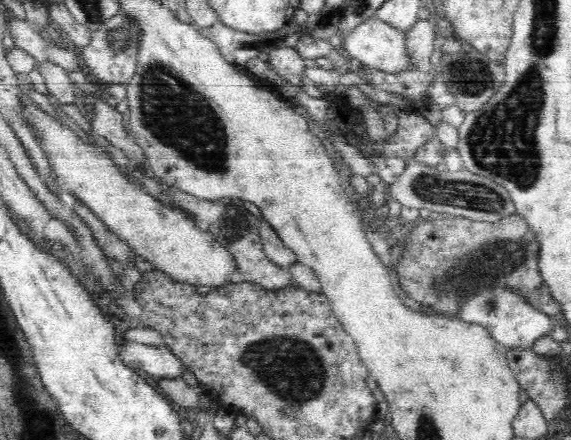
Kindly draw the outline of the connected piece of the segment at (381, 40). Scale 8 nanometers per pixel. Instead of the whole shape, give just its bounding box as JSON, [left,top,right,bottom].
[341,16,413,77]

